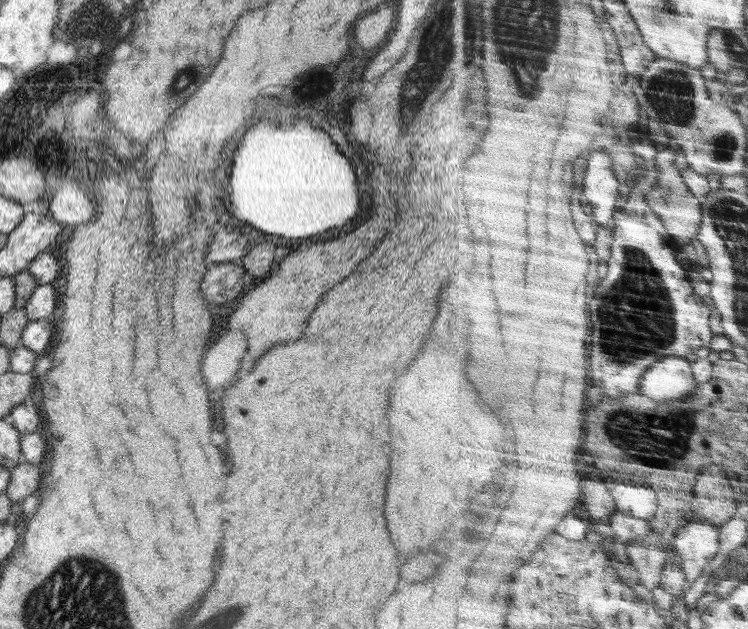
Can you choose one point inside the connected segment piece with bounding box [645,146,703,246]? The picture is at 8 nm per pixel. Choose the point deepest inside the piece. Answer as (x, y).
(673, 200)

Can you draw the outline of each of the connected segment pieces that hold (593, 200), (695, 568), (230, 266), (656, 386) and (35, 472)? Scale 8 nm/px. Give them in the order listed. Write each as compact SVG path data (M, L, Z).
M600 148L600 152L594 152L592 154L592 160L590 160L590 168L588 169L588 174L586 176L586 198L592 204L594 214L594 220L606 228L614 228L615 215L618 214L618 209L616 204L618 204L618 198L620 198L620 182L618 182L618 176L614 174L612 166L614 166L614 160L618 156L612 158L610 152L620 152L620 151L611 151L606 148Z
M695 517L688 527L677 535L676 548L681 558L682 567L687 572L690 586L704 576L706 566L720 561L721 528L705 518Z
M238 262L209 263L199 291L206 302L224 304L224 300L232 300L244 290L246 278L252 276L246 276Z
M667 356L651 366L641 380L641 393L656 400L675 401L688 398L700 385L693 371L693 362L681 356Z
M20 462L16 467L11 468L11 479L5 494L8 499L15 503L22 502L27 496L37 494L40 489L40 469L31 463Z

